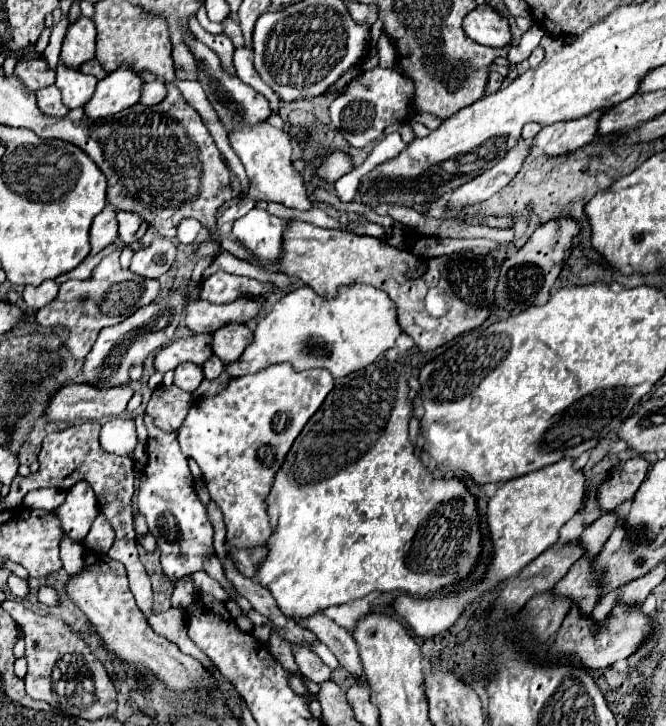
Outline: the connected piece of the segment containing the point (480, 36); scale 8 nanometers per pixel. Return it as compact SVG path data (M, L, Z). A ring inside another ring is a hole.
M489 4L477 6L463 18L463 32L467 34L467 38L483 46L499 48L511 42L507 18Z

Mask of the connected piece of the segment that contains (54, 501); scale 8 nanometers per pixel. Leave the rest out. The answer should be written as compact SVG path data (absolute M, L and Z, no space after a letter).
M35 490L33 492L33 504L37 508L55 510L57 506L61 506L63 500L65 500L65 492L59 492L59 490Z

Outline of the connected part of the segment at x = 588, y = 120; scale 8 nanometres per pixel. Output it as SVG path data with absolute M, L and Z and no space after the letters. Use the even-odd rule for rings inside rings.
M593 112L585 118L545 126L533 138L531 146L543 146L543 154L549 158L569 154L569 150L577 150L595 138L599 116L601 112Z

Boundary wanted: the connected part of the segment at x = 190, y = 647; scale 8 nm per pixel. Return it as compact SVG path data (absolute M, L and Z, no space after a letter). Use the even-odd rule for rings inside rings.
M169 608L163 614L152 614L146 618L151 628L157 630L157 634L161 634L167 640L171 640L173 644L177 644L185 654L197 658L205 668L209 668L209 670L213 668L213 662L209 660L209 656L201 648L197 648L195 642L189 640L187 626L185 626L185 614L181 610Z

